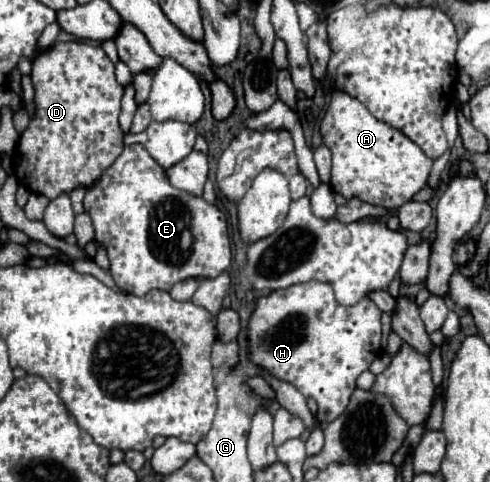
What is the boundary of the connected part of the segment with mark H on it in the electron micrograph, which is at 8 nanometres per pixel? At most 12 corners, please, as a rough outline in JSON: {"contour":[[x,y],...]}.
{"contour":[[316,279],[250,317],[250,359],[330,423],[382,351],[370,299]]}

